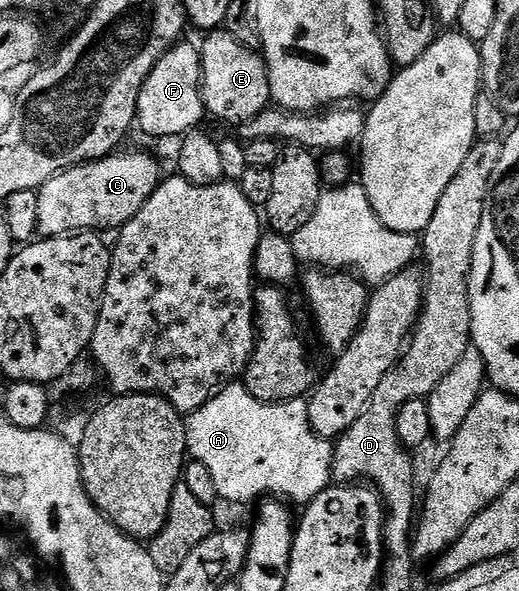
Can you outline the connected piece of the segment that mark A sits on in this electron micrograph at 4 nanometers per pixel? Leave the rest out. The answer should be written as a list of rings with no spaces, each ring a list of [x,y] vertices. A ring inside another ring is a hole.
[[[232,383],[212,401],[186,414],[185,424],[190,460],[202,463],[213,475],[224,502],[243,505],[268,495],[291,503],[299,497],[312,501],[332,484],[334,444],[313,431],[302,397],[270,405],[249,395],[246,385]]]

